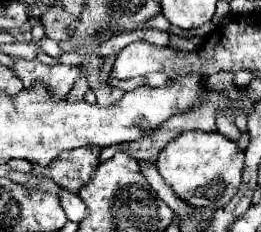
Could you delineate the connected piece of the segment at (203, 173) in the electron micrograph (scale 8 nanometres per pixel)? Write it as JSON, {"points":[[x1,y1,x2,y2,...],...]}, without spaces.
{"points":[[184,132,174,138,158,156,158,172,160,176,192,206,204,208,222,208,226,206,238,192,244,170,244,150,236,146,236,142,224,138,218,132]]}

